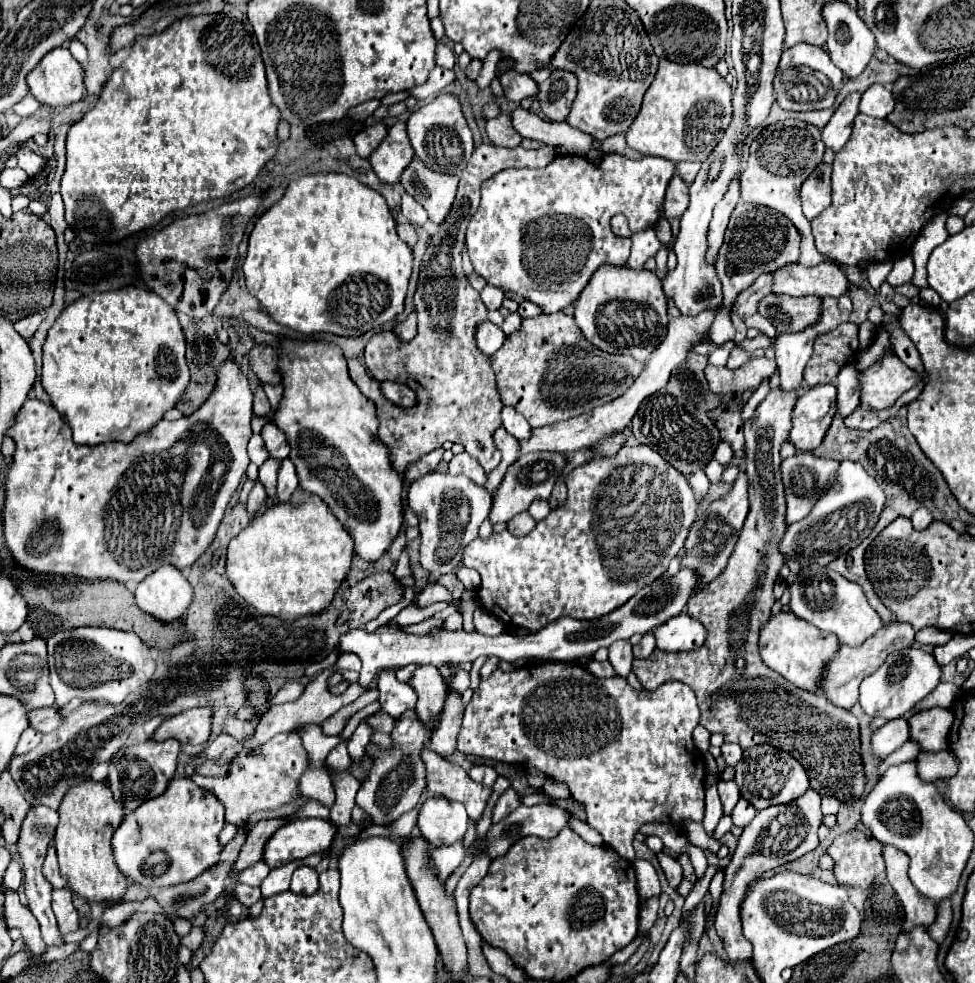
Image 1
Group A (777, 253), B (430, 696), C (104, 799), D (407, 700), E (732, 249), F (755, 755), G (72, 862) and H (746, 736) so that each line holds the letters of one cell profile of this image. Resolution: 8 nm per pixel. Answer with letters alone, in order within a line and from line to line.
A E
B
C G
D
F
H

